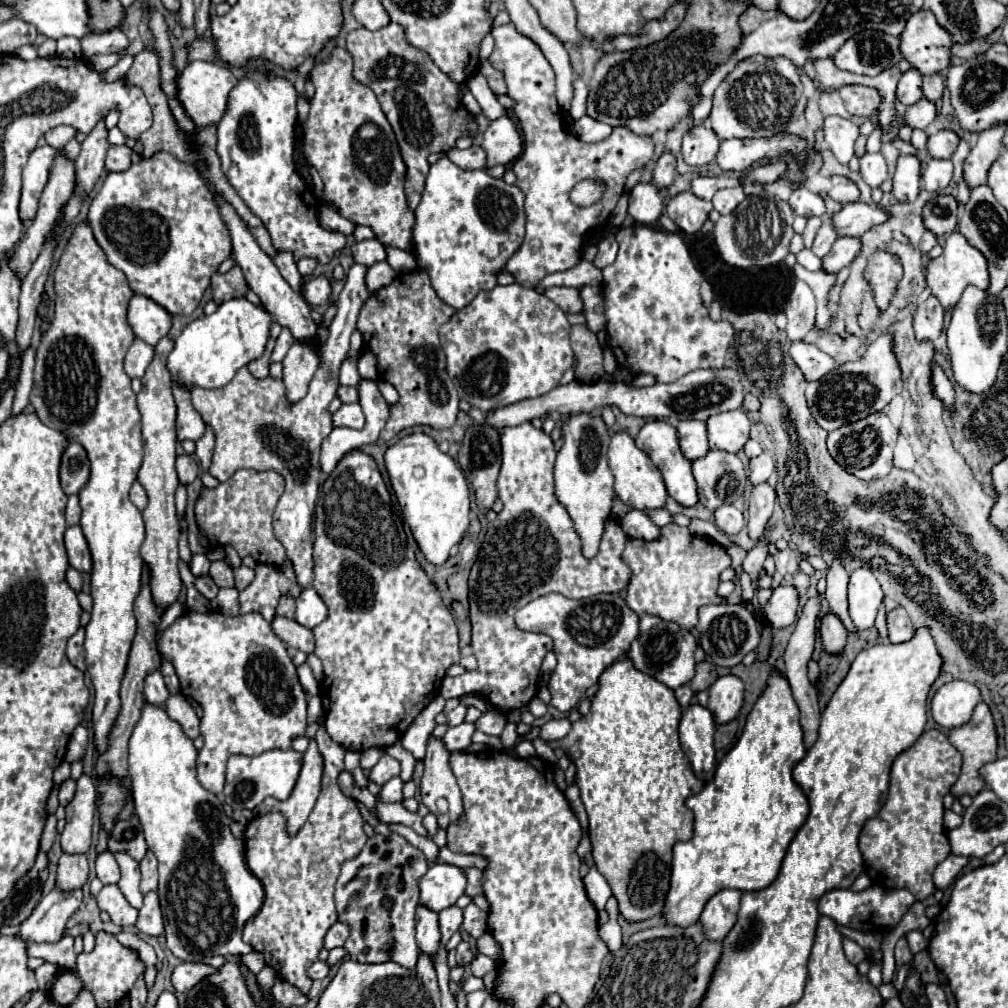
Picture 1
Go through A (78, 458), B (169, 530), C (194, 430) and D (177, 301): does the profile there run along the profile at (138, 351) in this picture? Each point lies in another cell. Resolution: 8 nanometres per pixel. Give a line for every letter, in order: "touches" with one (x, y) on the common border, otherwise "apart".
A: apart
B: touches (150, 362)
C: apart
D: apart

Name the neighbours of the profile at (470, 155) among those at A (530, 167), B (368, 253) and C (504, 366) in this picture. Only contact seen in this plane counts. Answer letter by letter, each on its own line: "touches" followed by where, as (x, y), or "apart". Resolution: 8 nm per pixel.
A: apart
B: apart
C: apart

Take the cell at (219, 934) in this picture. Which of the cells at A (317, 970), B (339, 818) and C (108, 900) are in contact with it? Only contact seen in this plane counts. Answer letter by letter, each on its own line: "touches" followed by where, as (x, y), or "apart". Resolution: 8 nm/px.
A: apart
B: touches (263, 896)
C: apart

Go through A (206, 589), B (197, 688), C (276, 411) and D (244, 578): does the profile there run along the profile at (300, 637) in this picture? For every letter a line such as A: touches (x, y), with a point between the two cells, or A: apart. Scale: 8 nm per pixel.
A: apart
B: touches (277, 635)
C: apart
D: apart

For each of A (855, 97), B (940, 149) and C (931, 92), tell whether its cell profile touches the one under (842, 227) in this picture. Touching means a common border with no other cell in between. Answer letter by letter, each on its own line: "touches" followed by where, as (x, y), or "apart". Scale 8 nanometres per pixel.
A: apart
B: apart
C: apart

